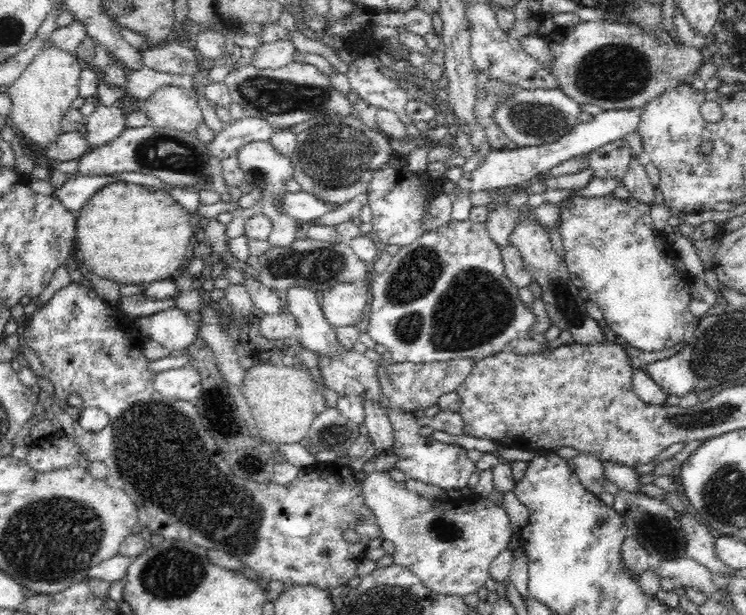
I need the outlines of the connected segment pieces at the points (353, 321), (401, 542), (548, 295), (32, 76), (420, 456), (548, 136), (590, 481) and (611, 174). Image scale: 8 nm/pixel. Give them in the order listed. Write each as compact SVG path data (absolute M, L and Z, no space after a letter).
M342 282L320 296L322 311L334 329L358 324L367 316L370 302L367 283Z
M388 471L367 474L362 496L372 509L383 538L394 542L393 564L410 569L436 594L464 597L478 592L488 580L491 562L516 541L502 505L484 497L456 505L436 502L410 492L404 481L394 481Z
M534 211L521 212L520 220L516 222L516 228L512 230L510 245L516 247L522 255L526 271L533 277L537 286L542 290L542 300L545 302L545 311L549 315L552 324L562 331L569 332L574 340L580 344L602 344L608 338L598 321L588 317L585 301L580 297L579 288L571 284L570 273L564 256L554 250L550 235L541 225Z
M42 46L26 70L9 86L11 118L23 142L38 151L46 151L63 134L61 125L66 110L80 96L78 82L84 65L78 56L55 46Z
M390 409L388 417L394 429L394 446L390 454L397 454L396 470L401 470L406 479L420 481L439 489L460 489L467 486L468 479L475 471L475 463L466 456L467 450L460 445L445 444L432 436L420 436L416 423L417 413L408 413L399 409Z
M520 87L505 103L495 108L491 118L517 146L541 146L556 142L580 124L580 106L559 88L526 90Z
M579 452L575 457L566 460L566 463L578 475L584 487L599 497L605 495L604 483L606 483L606 475L604 475L602 460L593 454Z
M624 139L604 144L588 154L588 170L594 171L594 177L623 181L632 161L634 148Z

